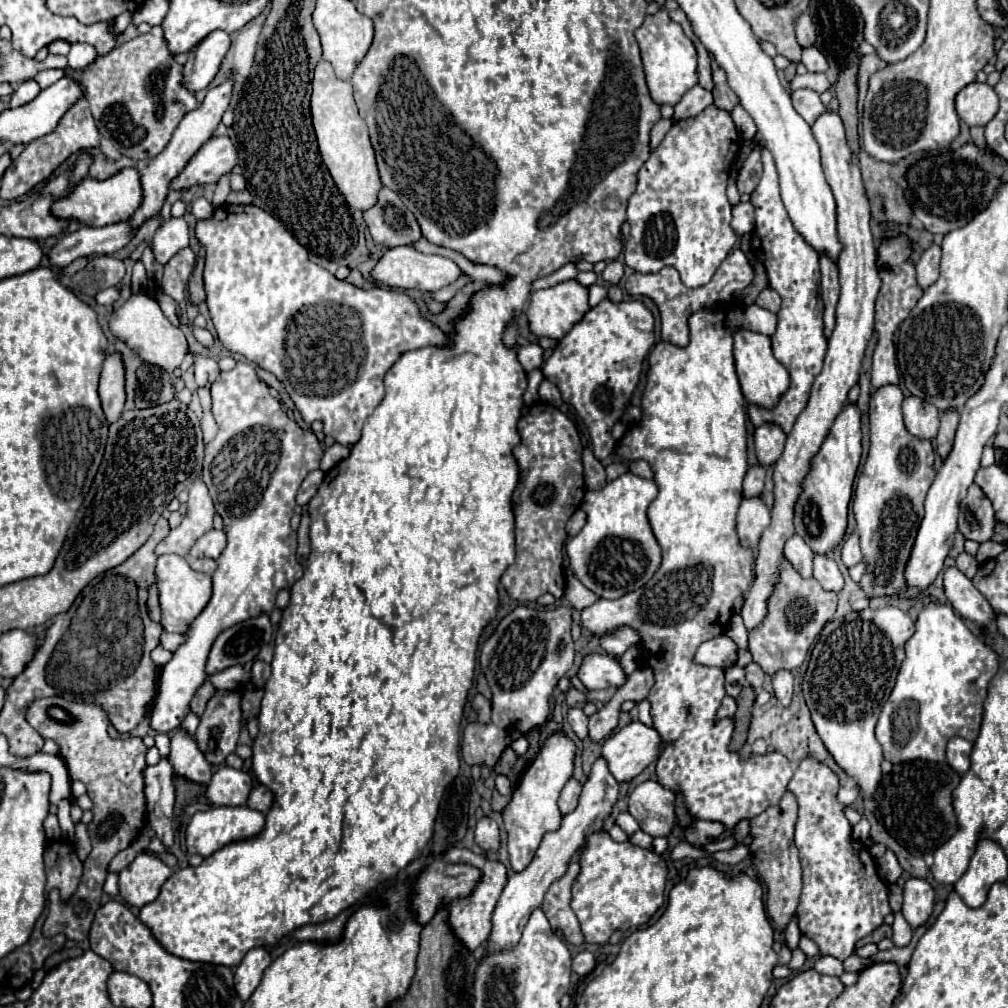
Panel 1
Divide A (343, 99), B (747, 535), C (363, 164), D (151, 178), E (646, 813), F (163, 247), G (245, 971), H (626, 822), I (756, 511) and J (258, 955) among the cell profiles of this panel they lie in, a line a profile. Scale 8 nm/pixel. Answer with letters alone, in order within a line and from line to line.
A C
B I
D
E
F
G J
H

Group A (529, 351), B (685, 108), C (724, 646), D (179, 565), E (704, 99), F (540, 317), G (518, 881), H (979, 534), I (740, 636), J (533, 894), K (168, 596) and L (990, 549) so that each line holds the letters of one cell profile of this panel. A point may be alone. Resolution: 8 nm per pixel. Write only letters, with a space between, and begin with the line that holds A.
A
B E
C
D K
F
G J
H
I
L

